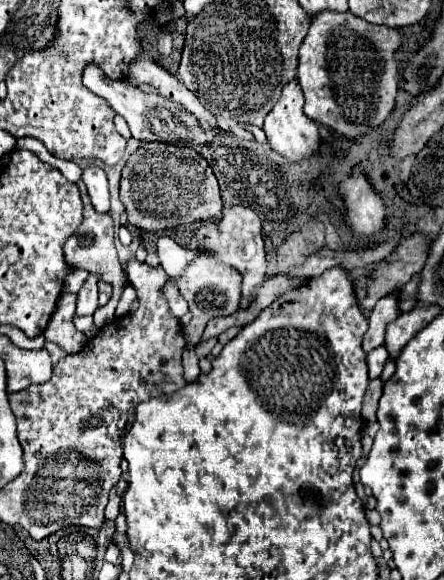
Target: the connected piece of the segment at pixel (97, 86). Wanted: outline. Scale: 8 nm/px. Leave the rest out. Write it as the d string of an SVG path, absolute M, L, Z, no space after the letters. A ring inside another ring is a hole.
M87 64L83 70L83 84L93 90L97 96L105 98L109 102L109 106L113 106L113 110L123 116L131 128L131 134L139 140L145 142L153 142L153 140L161 140L161 142L171 142L171 144L179 144L179 142L197 142L203 144L207 142L205 138L205 130L199 126L197 118L189 112L183 112L175 102L159 96L159 94L147 94L141 92L139 88L131 86L125 78L121 80L113 80L109 78L97 64Z

